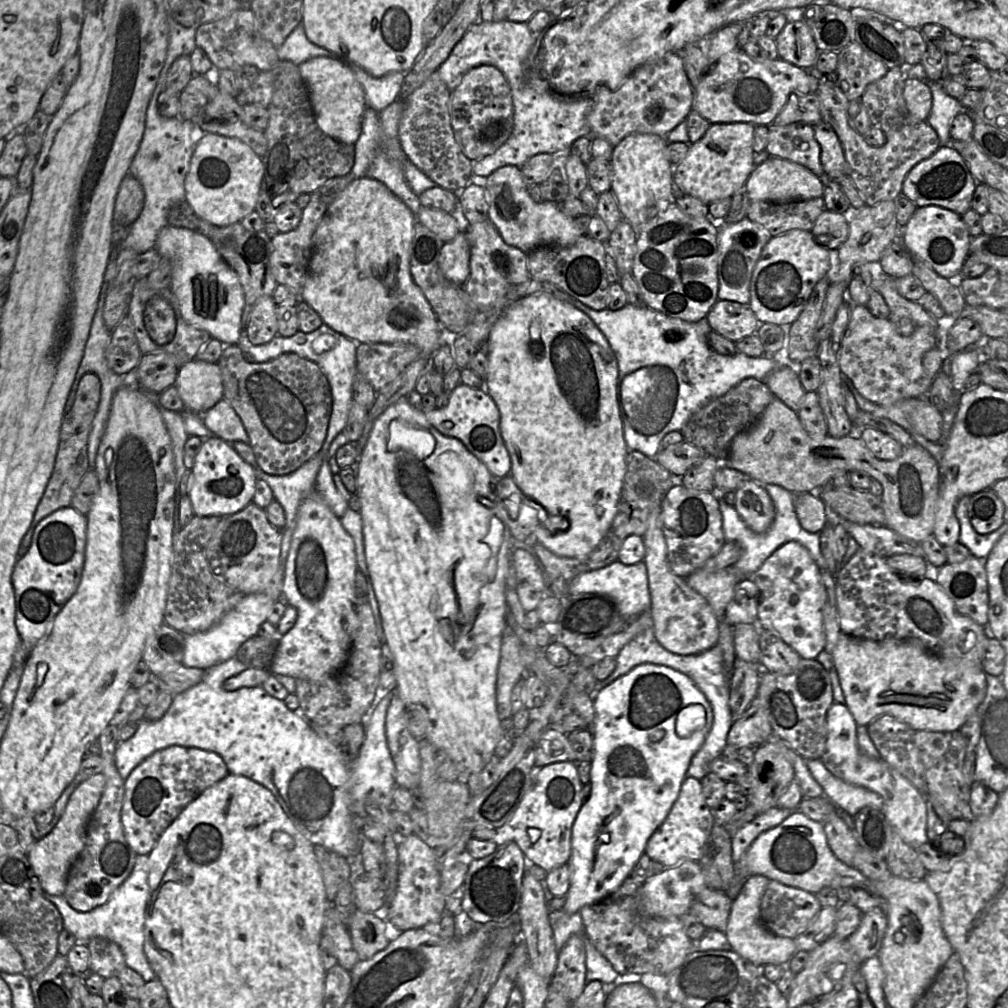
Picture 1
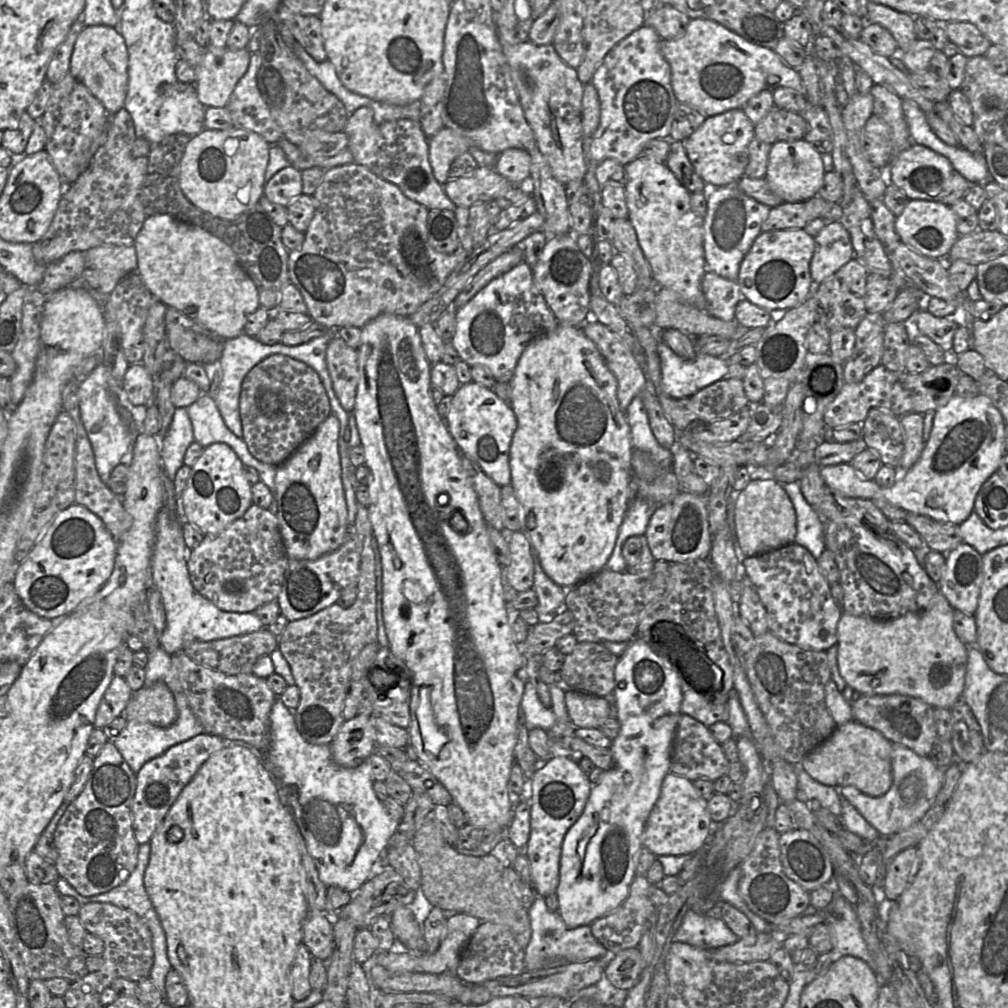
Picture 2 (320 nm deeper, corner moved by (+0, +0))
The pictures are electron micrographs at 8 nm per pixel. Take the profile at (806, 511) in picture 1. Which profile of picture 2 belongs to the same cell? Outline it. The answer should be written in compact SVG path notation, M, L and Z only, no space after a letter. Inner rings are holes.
M955 394L943 407L935 411L930 438L918 461L905 473L899 473L895 484L890 488L879 486L874 480L863 478L851 464L837 464L822 467L820 475L826 487L839 494L856 499L883 498L908 514L929 517L937 522L960 525L974 511L974 503L982 485L997 472L1005 450L1005 424L999 410L991 400L978 394L972 398L963 398Z

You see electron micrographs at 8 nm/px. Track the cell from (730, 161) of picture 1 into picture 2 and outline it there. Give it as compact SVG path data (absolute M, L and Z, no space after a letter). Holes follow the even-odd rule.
M730 109L706 117L705 121L682 144L697 175L705 184L725 186L737 184L748 164L747 147L755 137L754 124L743 109Z

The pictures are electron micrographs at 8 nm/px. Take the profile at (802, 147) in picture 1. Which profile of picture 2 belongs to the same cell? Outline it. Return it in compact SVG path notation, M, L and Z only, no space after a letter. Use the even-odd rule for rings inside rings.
M773 106L769 112L754 125L755 137L772 145L778 141L803 139L807 122L800 113Z

